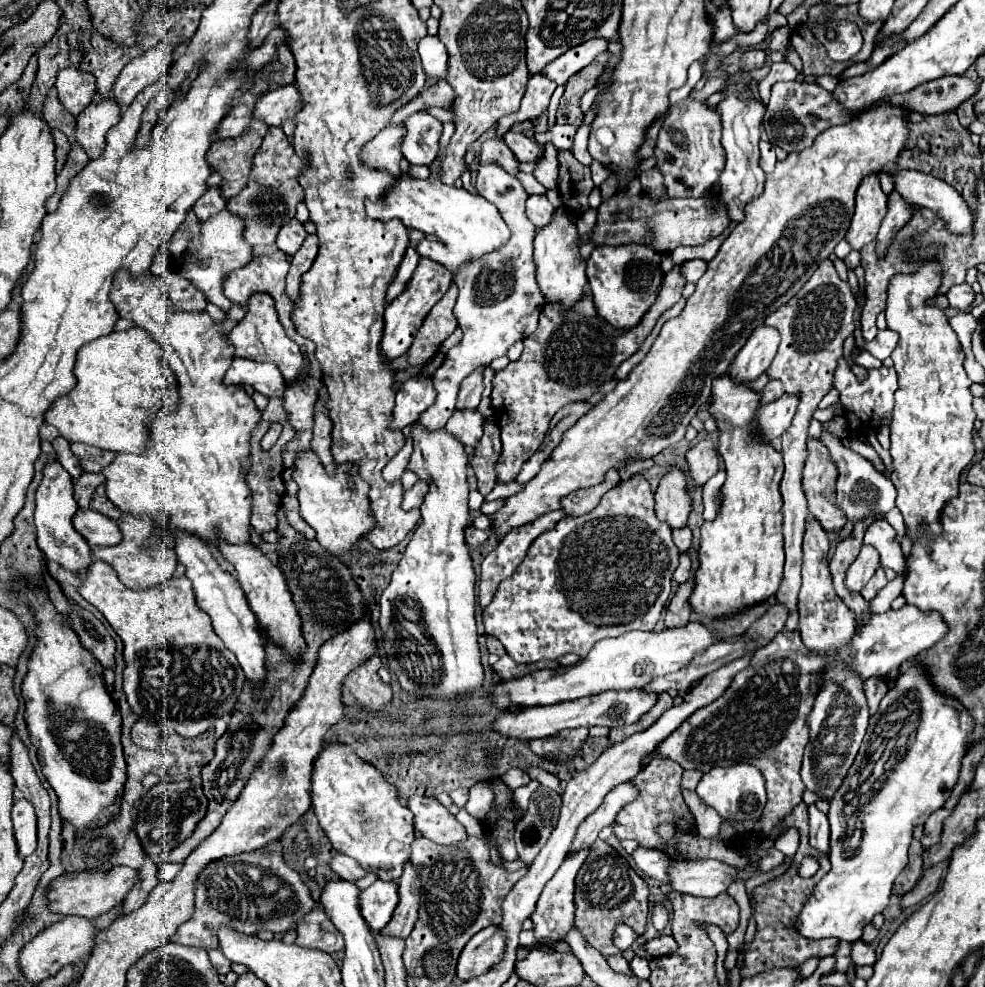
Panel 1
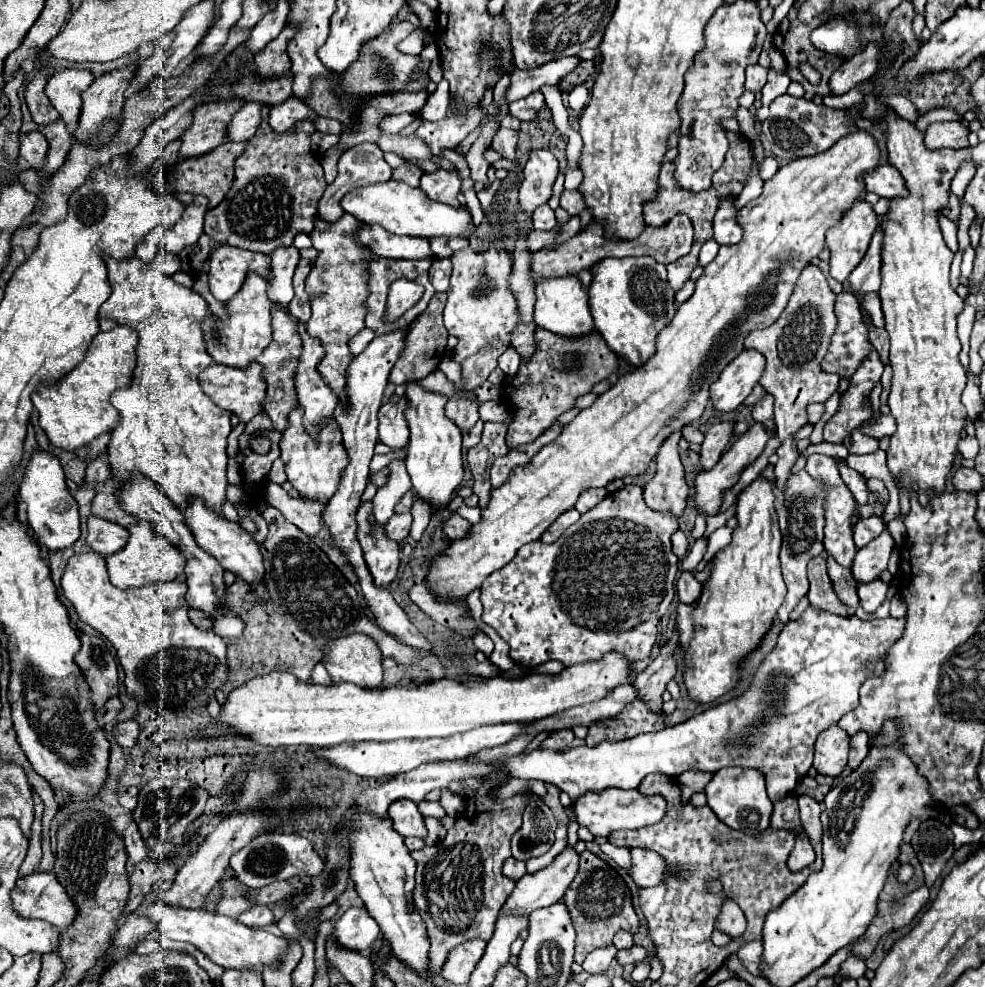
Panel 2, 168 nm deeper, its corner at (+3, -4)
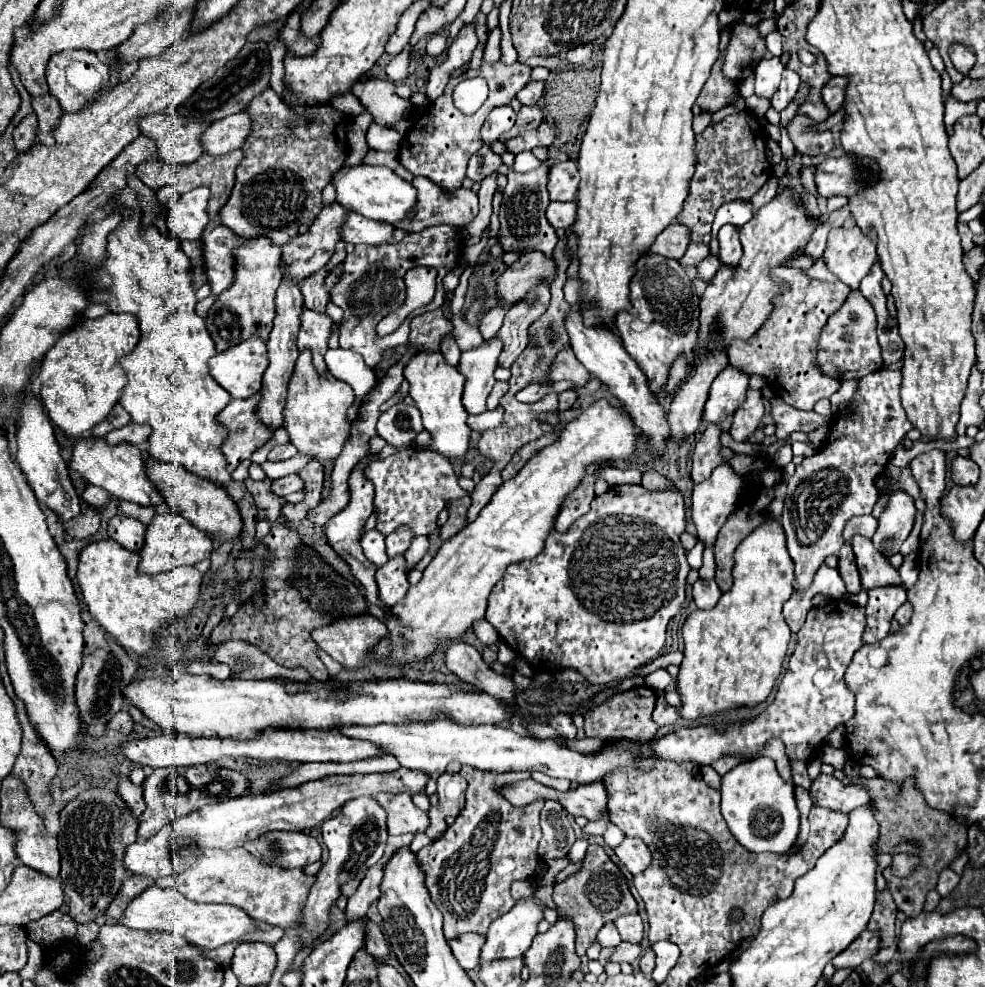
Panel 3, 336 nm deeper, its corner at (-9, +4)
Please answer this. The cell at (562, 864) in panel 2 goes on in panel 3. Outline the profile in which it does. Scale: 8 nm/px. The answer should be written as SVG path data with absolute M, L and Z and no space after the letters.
M530 896L530 898L516 902L516 906L514 906L514 910L510 910L510 914L504 914L502 918L494 920L488 928L486 942L480 950L480 964L488 962L488 960L500 960L500 958L522 958L524 950L532 944L532 938L536 936L538 922L544 918L542 916L544 908L546 908L546 904L542 900L538 900L536 896Z

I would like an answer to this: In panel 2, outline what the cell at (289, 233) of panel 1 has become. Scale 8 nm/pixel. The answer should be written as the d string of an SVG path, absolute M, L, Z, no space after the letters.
M280 246L278 250L272 252L272 280L270 280L270 290L268 298L276 306L286 308L290 298L294 296L292 290L292 274L300 262L300 252L296 246Z

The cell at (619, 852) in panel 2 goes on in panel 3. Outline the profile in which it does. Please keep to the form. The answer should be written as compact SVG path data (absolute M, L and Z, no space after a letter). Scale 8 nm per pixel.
M608 824L608 828L606 828L606 832L602 834L602 838L604 838L604 842L606 842L610 848L618 846L618 842L622 840L622 836L620 836L620 828L618 828L616 824Z

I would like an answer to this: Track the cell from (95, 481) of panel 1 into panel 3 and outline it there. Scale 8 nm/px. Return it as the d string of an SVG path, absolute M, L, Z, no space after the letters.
M130 422L130 424L126 424L126 426L122 426L122 428L114 430L114 432L110 432L106 436L106 440L112 442L112 444L134 442L136 446L140 446L142 442L148 440L150 434L152 434L152 428L148 424L134 424L134 422Z

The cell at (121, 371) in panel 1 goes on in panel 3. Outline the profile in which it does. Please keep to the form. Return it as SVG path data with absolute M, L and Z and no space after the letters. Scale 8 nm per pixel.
M104 314L100 318L82 318L58 342L44 354L40 364L40 398L48 412L48 418L76 438L90 432L102 422L110 408L120 400L120 392L126 384L126 376L118 366L118 358L134 350L138 344L138 322L130 314Z

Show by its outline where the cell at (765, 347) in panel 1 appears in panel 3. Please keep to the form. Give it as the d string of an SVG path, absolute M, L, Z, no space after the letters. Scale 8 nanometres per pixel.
M734 366L722 370L722 374L712 382L710 396L702 412L704 426L718 424L726 420L730 414L734 414L734 410L744 402L746 390L748 390L748 374L734 370Z

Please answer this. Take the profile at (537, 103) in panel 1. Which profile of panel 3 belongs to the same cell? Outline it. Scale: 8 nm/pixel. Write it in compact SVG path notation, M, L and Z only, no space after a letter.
M528 82L528 84L516 94L516 98L520 100L520 104L534 106L534 104L540 100L542 90L544 90L544 82Z

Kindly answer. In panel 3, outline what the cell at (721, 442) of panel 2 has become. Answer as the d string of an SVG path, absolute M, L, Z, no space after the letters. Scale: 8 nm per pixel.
M748 388L746 400L734 412L734 420L732 420L732 428L730 428L732 438L740 440L740 442L746 442L754 434L754 430L758 428L762 416L764 416L762 394L760 394L760 390Z

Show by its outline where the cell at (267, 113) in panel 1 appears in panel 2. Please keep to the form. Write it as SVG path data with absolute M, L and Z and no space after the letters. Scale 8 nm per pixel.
M246 102L244 108L238 114L234 114L234 118L228 126L228 140L240 142L240 140L252 138L262 124L264 106L266 104L262 104L262 102Z

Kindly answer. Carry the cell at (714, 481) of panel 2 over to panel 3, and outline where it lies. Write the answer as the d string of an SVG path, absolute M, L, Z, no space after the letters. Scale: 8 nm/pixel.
M718 466L712 478L694 484L692 492L692 520L696 526L698 540L704 542L704 548L712 548L716 536L730 512L742 500L742 478L730 474L726 466Z

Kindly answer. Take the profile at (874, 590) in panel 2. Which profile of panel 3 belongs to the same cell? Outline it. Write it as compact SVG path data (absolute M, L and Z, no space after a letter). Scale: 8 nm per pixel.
M900 586L892 588L874 588L868 592L868 604L866 604L866 620L868 626L862 634L864 644L876 644L884 640L890 632L890 622L896 614L896 610L906 604L906 590Z

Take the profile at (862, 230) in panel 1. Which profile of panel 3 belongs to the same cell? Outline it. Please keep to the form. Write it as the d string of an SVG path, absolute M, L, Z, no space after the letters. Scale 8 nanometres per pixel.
M834 228L828 234L824 262L828 270L844 282L850 290L858 290L860 280L870 274L876 254L874 254L874 238L870 234L862 234L862 230L854 228Z

